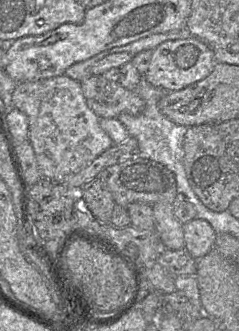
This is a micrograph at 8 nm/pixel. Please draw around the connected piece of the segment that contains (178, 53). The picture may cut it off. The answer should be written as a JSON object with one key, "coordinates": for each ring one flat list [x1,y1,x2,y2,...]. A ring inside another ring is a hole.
{"coordinates":[[196,37,161,43,152,53,144,77,154,87,179,91,206,78,216,65,214,49]]}

